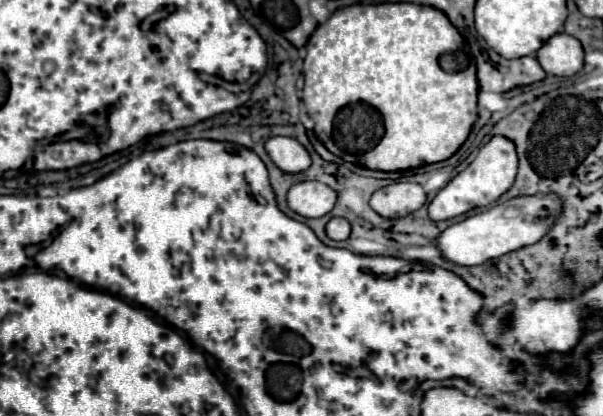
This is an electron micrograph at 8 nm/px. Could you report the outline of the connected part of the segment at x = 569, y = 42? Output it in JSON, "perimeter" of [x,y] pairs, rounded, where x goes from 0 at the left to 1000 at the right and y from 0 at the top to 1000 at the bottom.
{"perimeter":[[[930,77],[894,115],[891,144],[907,178],[954,183],[967,163],[967,115],[957,91]]]}

